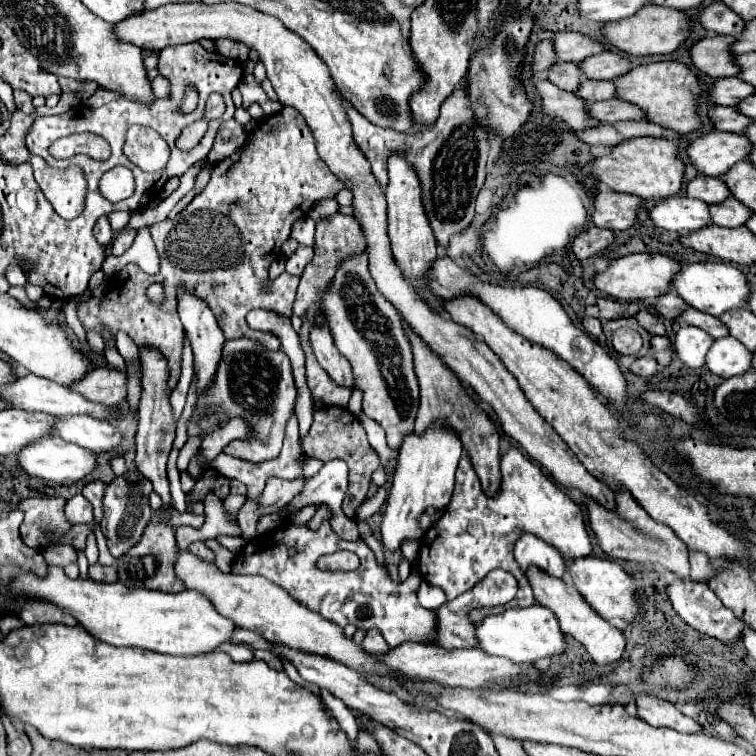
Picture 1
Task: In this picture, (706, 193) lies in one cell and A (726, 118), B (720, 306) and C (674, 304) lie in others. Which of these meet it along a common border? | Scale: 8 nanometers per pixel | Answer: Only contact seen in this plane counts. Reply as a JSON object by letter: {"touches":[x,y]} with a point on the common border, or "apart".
{"A":"apart","B":"apart","C":"apart"}

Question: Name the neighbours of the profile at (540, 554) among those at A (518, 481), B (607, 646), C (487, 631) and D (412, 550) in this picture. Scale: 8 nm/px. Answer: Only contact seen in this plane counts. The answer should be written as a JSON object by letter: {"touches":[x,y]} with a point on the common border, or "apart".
{"A":{"touches":[542,540]},"B":{"touches":[544,572]},"C":"apart","D":"apart"}

